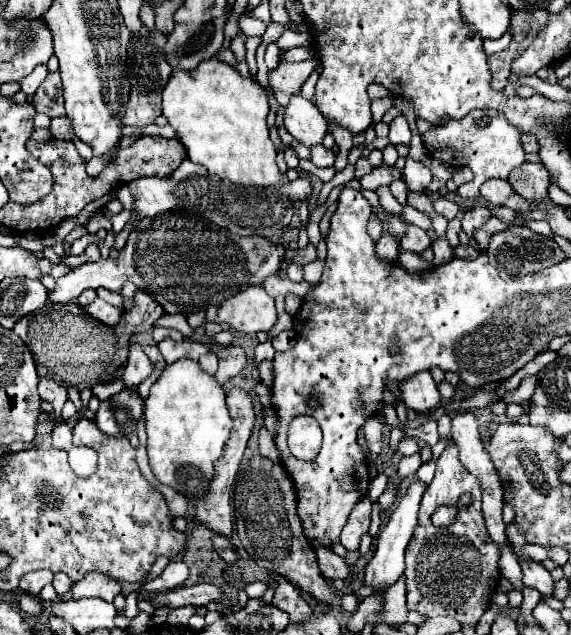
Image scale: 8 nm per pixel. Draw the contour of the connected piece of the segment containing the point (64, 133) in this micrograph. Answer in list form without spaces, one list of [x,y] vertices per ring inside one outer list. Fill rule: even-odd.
[[[65,116],[63,118],[53,118],[49,130],[57,140],[75,140],[73,128],[69,126],[69,118],[65,118]]]

